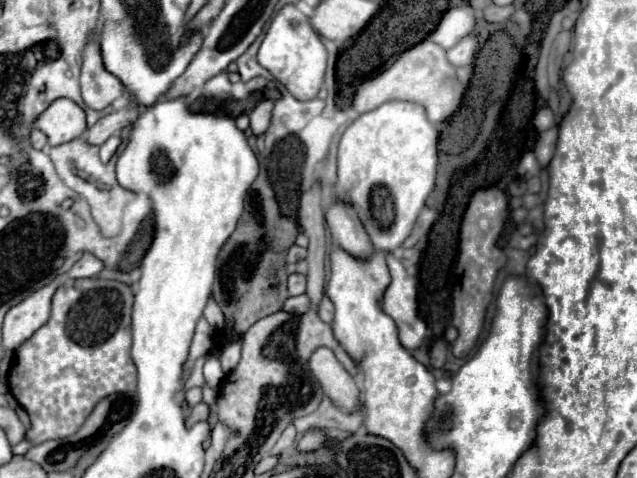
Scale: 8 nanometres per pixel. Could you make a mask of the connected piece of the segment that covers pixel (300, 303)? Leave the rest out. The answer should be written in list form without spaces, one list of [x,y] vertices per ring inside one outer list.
[[[308,295],[290,297],[290,299],[284,303],[284,311],[286,311],[286,313],[308,313],[310,307],[312,307],[312,303],[310,303],[310,297],[308,297]]]

